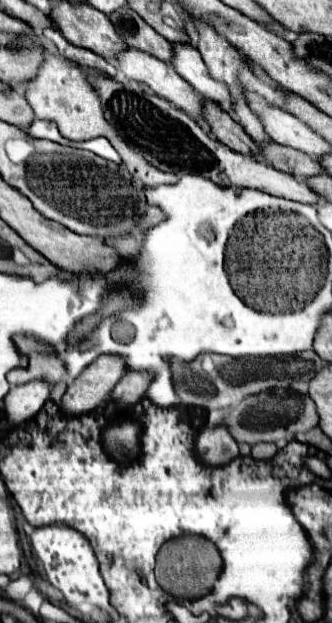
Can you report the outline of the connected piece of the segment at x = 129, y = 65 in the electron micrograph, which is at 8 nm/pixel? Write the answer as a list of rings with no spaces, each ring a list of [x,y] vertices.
[[[128,48],[128,50],[120,50],[116,54],[116,64],[120,68],[120,72],[130,78],[130,80],[138,80],[138,82],[146,82],[160,98],[164,100],[170,100],[176,108],[188,112],[192,118],[196,118],[202,128],[210,134],[210,126],[204,122],[202,118],[202,102],[200,102],[200,94],[196,94],[196,90],[192,90],[192,86],[188,86],[188,82],[184,82],[184,78],[180,78],[170,64],[166,62],[160,62],[158,58],[154,58],[152,54],[146,54],[146,52],[140,52],[140,50],[134,50],[134,48]]]

